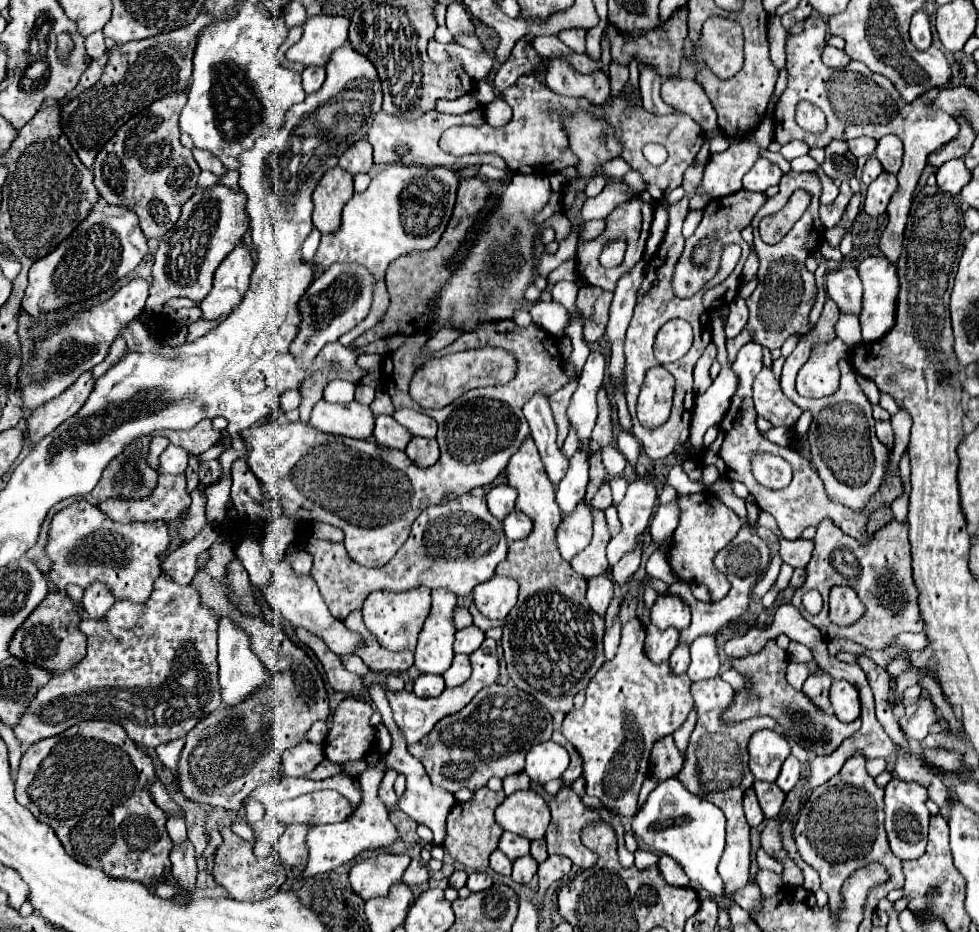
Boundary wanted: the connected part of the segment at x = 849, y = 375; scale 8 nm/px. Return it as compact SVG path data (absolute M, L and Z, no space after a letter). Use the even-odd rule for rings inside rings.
M827 298L815 330L805 340L801 340L795 346L795 350L789 354L789 358L785 360L785 366L781 372L781 388L783 388L785 396L791 398L801 410L807 410L813 414L811 430L807 432L811 464L817 470L819 478L823 480L823 486L825 486L829 500L859 512L865 508L865 504L877 492L877 486L881 484L883 462L887 460L889 450L875 436L875 420L871 416L871 404L857 384L855 370L849 366L846 359L841 359L838 362L838 366L841 368L841 386L835 394L831 394L827 398L819 398L819 400L803 398L795 390L795 376L801 370L801 366L809 360L811 344L815 344L817 340L835 338L833 326L837 322L837 314L839 314L837 304L831 298Z

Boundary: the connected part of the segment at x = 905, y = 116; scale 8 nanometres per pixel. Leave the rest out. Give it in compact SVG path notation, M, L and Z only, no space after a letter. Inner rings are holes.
M809 16L803 22L803 30L799 34L789 34L785 44L787 54L787 88L779 96L779 102L773 112L773 136L779 144L787 144L789 140L803 140L809 144L809 148L825 148L833 140L851 140L859 136L871 136L875 140L893 134L901 138L905 146L905 158L903 166L897 174L899 190L893 194L887 216L889 224L881 234L879 250L885 254L885 258L891 264L897 264L901 246L903 246L903 232L907 226L909 210L911 210L911 198L917 186L917 180L927 164L927 156L937 150L939 146L953 140L953 136L959 130L959 124L955 118L945 114L943 110L933 106L933 100L937 98L937 90L929 90L921 98L917 98L913 104L907 104L903 98L899 98L897 92L887 94L883 88L879 88L875 82L869 80L869 68L861 62L851 62L843 70L833 70L823 66L821 52L825 48L825 36L827 36L827 22L819 16ZM799 100L809 100L811 104L819 106L827 118L827 126L823 132L805 132L795 122L795 104Z

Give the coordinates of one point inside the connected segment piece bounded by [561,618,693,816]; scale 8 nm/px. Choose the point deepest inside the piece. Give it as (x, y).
(631, 703)

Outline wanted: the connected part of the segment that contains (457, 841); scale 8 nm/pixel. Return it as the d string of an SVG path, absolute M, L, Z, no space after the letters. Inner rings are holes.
M481 788L467 802L457 802L447 818L447 836L443 840L443 848L451 854L453 860L461 862L469 872L481 872L489 868L489 856L497 848L503 830L495 822L495 808L505 800L505 792L491 792L489 788Z

